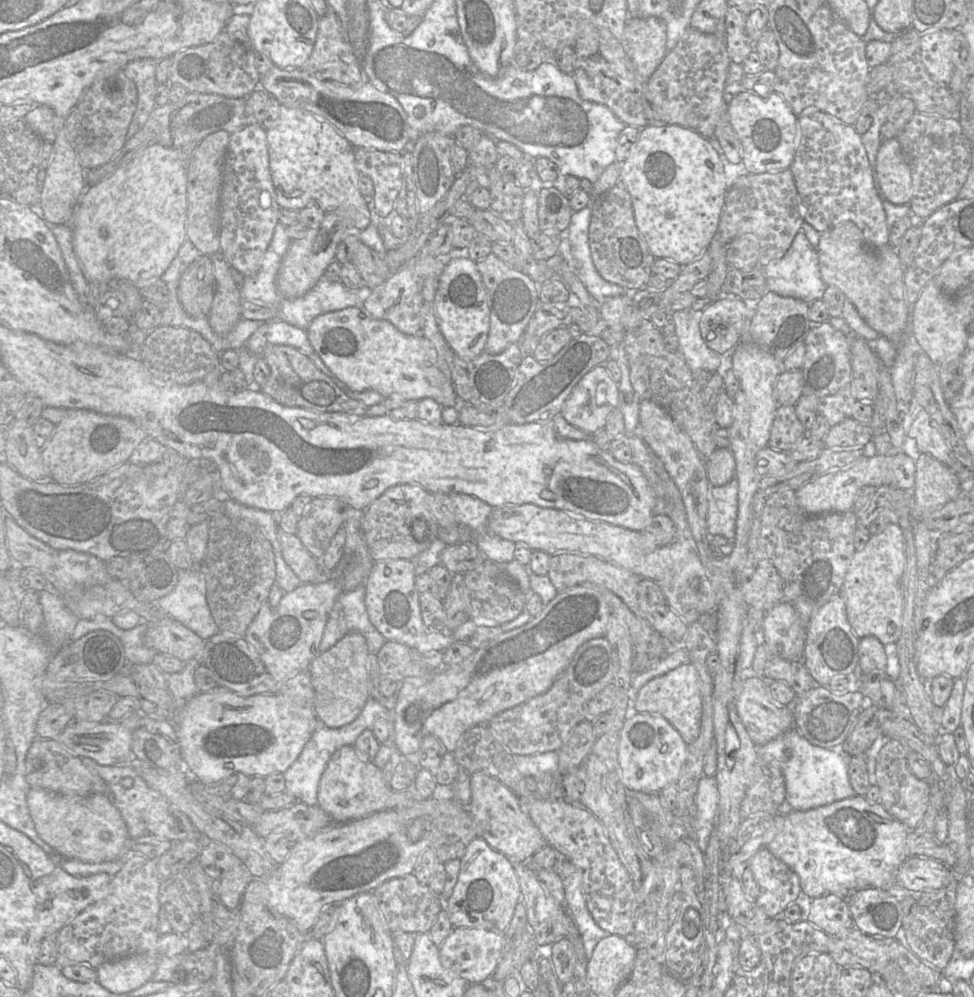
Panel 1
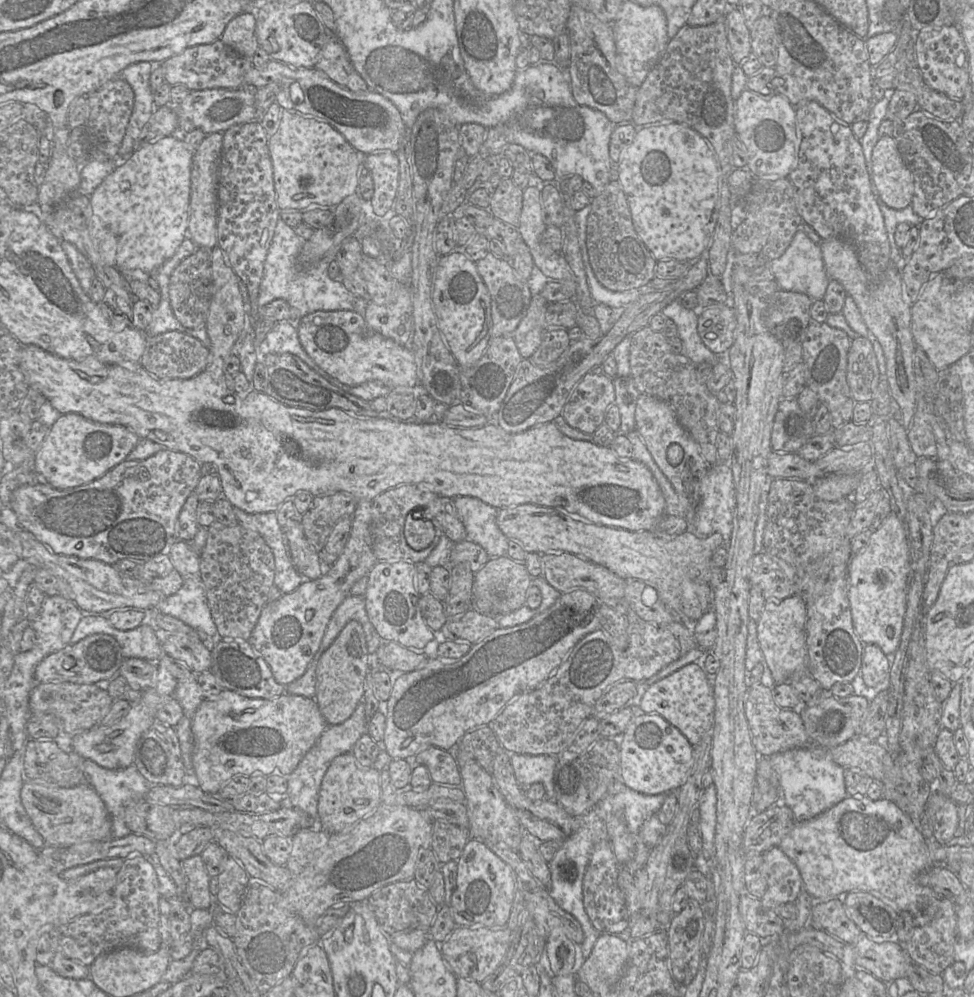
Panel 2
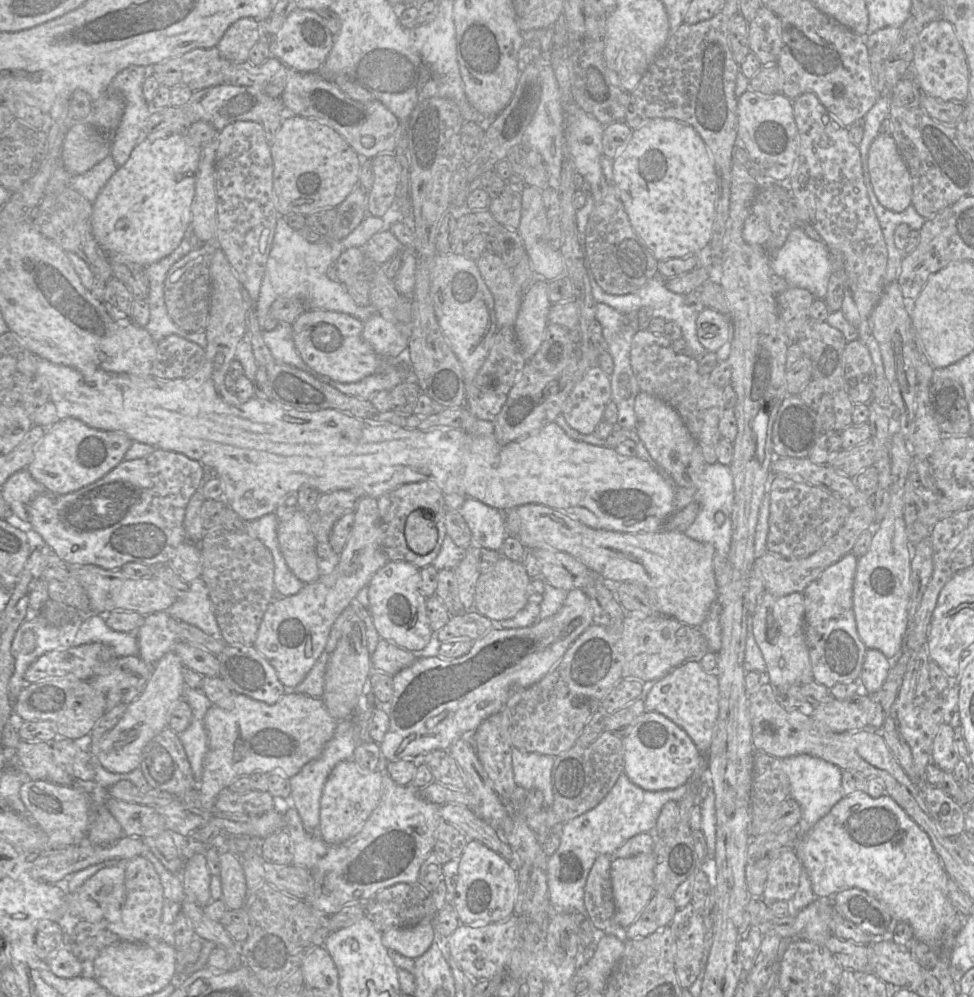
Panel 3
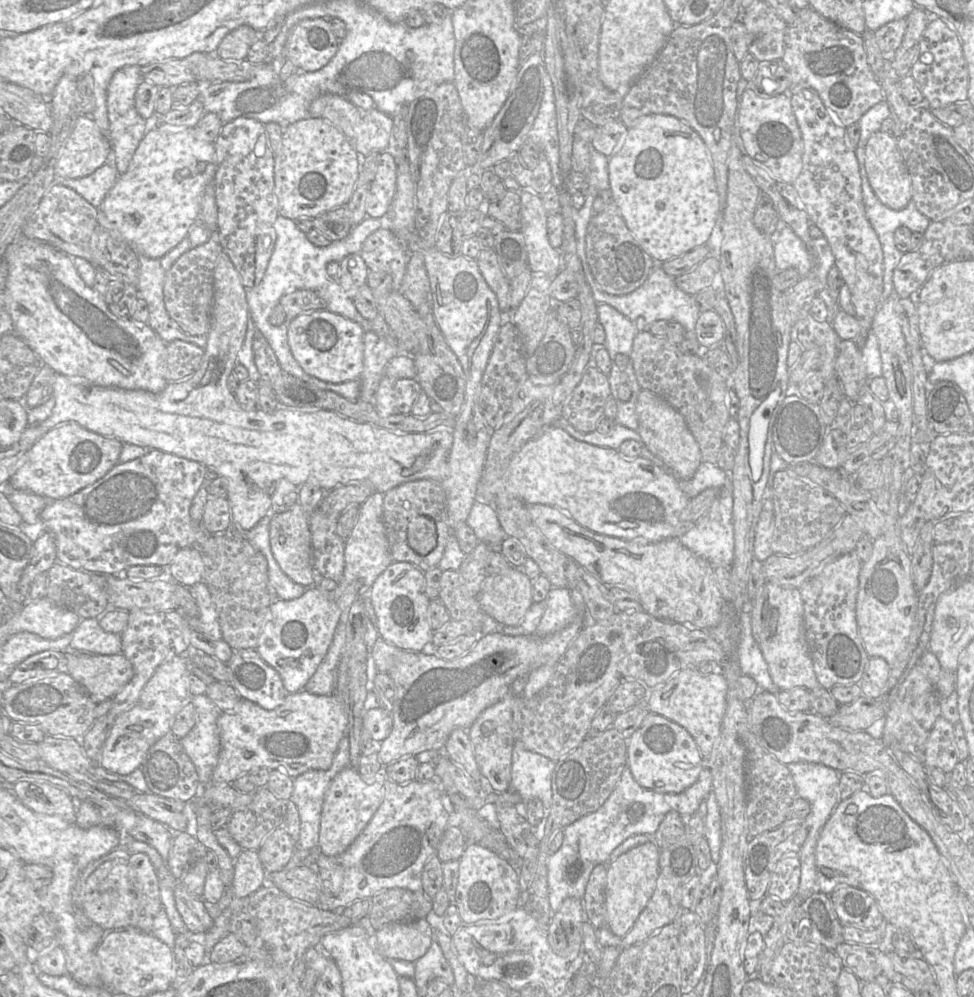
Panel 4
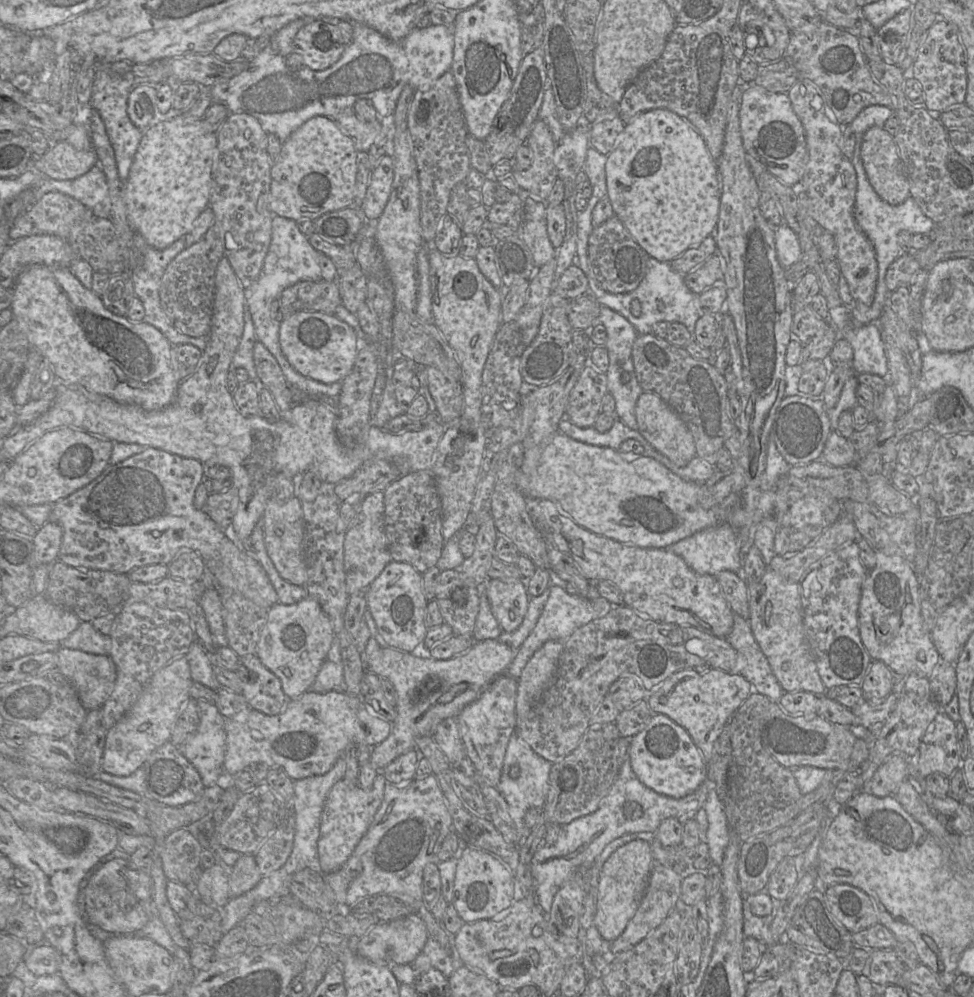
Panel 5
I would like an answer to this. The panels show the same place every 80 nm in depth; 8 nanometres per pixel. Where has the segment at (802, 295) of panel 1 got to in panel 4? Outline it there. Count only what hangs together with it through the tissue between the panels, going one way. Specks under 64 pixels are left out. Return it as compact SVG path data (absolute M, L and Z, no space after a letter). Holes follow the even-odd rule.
M786 225L770 236L774 244L774 259L778 272L796 269L801 278L812 276L819 283L819 291L827 287L829 270L835 259L827 239L822 236L807 245Z

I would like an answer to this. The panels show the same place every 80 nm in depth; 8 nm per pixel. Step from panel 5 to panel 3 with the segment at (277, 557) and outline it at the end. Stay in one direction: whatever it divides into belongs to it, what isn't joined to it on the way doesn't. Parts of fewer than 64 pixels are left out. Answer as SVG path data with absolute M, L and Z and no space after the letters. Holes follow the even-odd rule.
M297 509L288 520L279 521L277 526L277 538L283 557L293 574L305 584L316 582L321 577L317 565L317 541L310 529L308 515Z

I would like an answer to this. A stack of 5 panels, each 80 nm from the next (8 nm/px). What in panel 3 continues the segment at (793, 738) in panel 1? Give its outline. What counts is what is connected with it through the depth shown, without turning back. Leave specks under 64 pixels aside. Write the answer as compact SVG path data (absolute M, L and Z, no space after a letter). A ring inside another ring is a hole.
M809 754L783 758L781 766L790 782L790 797L796 800L801 808L799 834L800 836L806 835L844 797L841 786L843 770L828 761Z

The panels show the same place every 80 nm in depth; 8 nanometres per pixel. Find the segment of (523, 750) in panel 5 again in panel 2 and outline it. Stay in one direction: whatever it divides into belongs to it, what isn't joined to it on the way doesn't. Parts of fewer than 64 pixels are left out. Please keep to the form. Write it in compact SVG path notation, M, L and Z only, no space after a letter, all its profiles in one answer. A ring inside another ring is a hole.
M510 753L515 777L523 787L533 783L542 783L545 787L545 799L555 800L553 784L557 757L550 754L527 755Z

